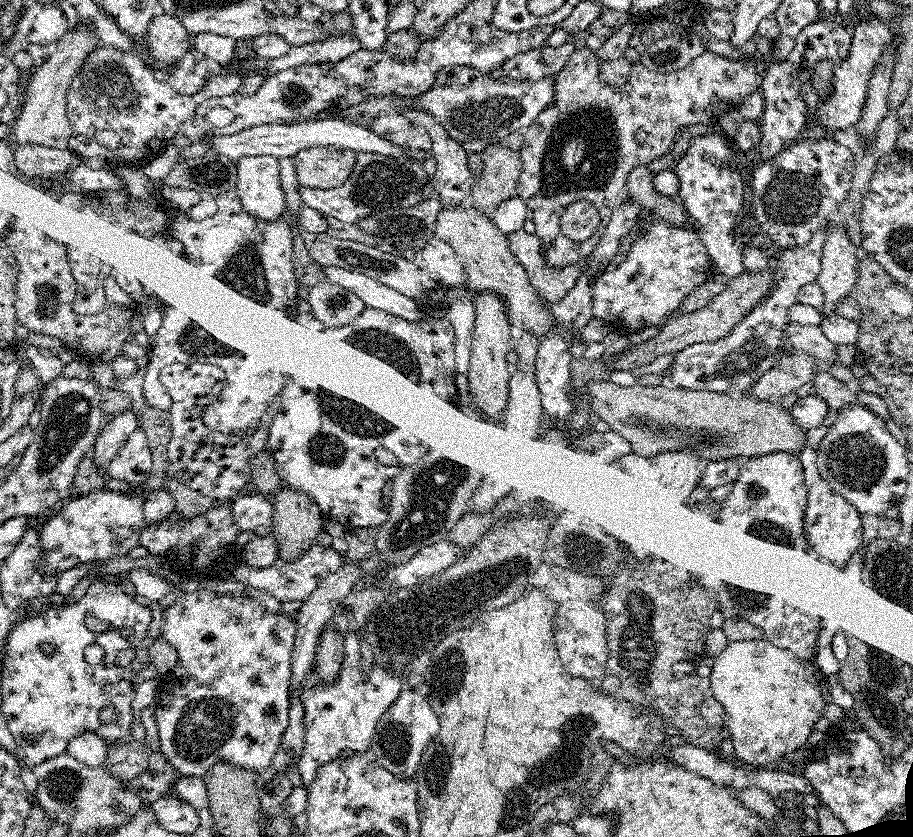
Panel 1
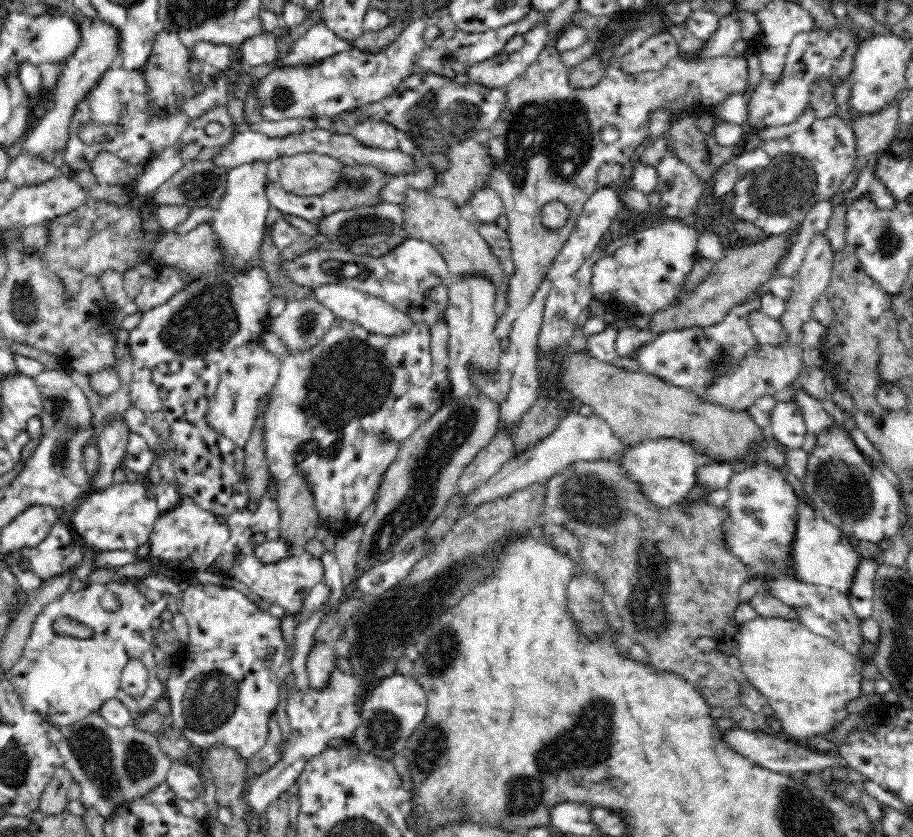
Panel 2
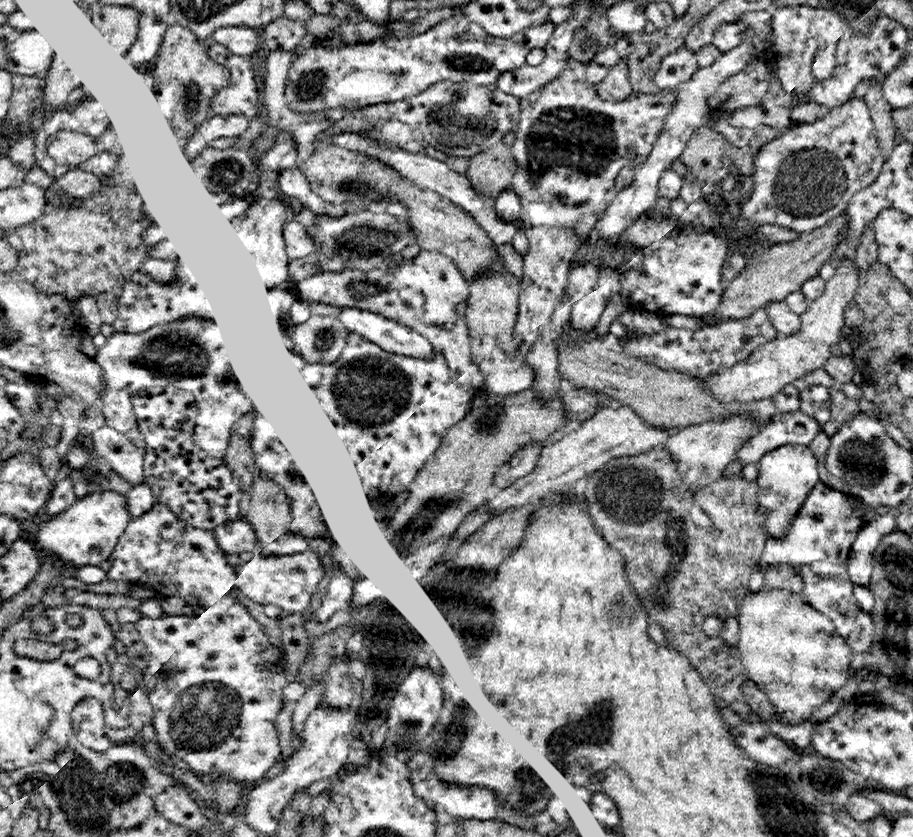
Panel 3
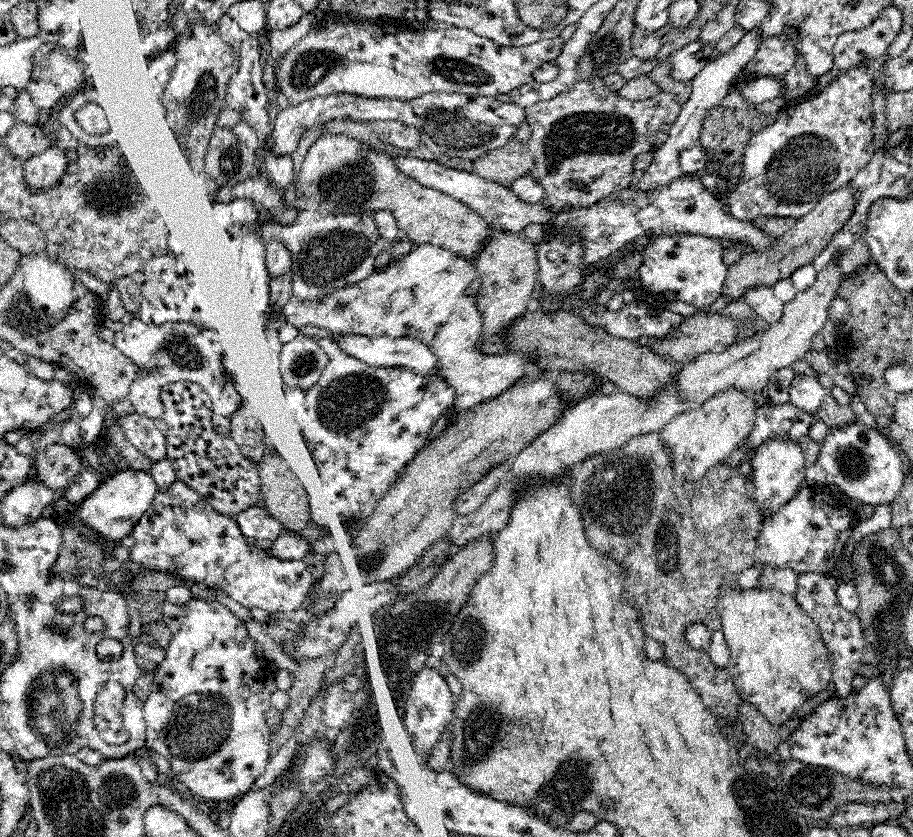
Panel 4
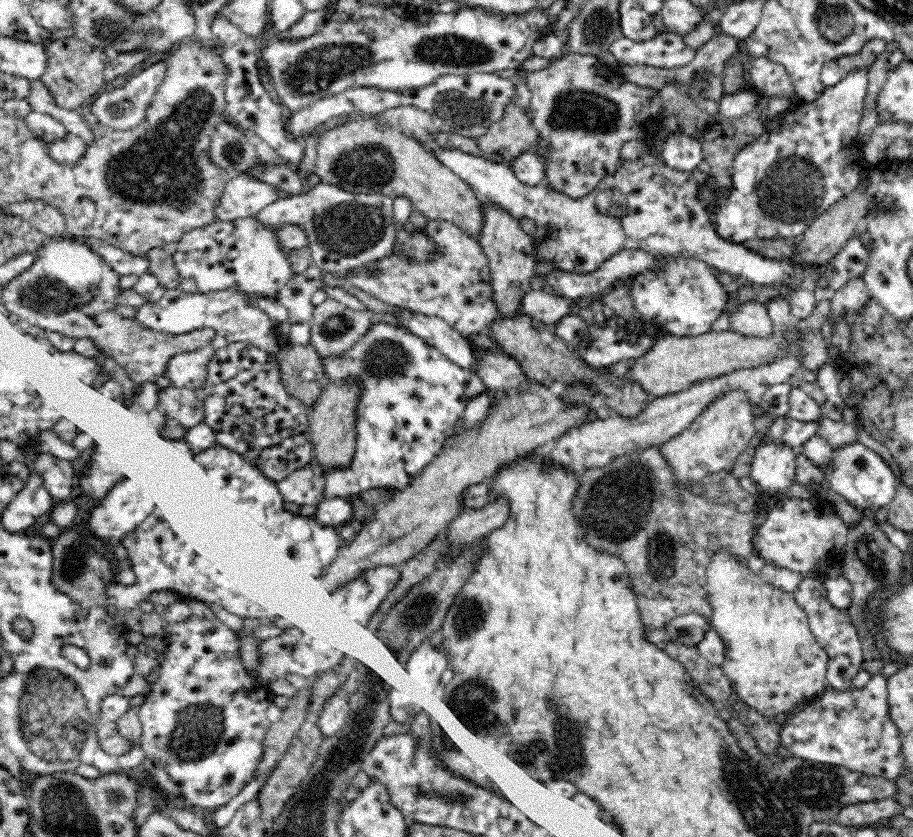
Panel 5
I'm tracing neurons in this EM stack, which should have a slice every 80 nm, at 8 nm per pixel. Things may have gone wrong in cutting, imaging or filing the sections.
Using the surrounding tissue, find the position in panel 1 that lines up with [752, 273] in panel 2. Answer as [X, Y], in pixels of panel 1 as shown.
[776, 283]

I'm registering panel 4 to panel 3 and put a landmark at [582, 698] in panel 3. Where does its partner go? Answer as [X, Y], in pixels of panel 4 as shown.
[587, 726]

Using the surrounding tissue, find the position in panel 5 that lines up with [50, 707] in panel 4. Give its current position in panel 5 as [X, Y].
[46, 718]

